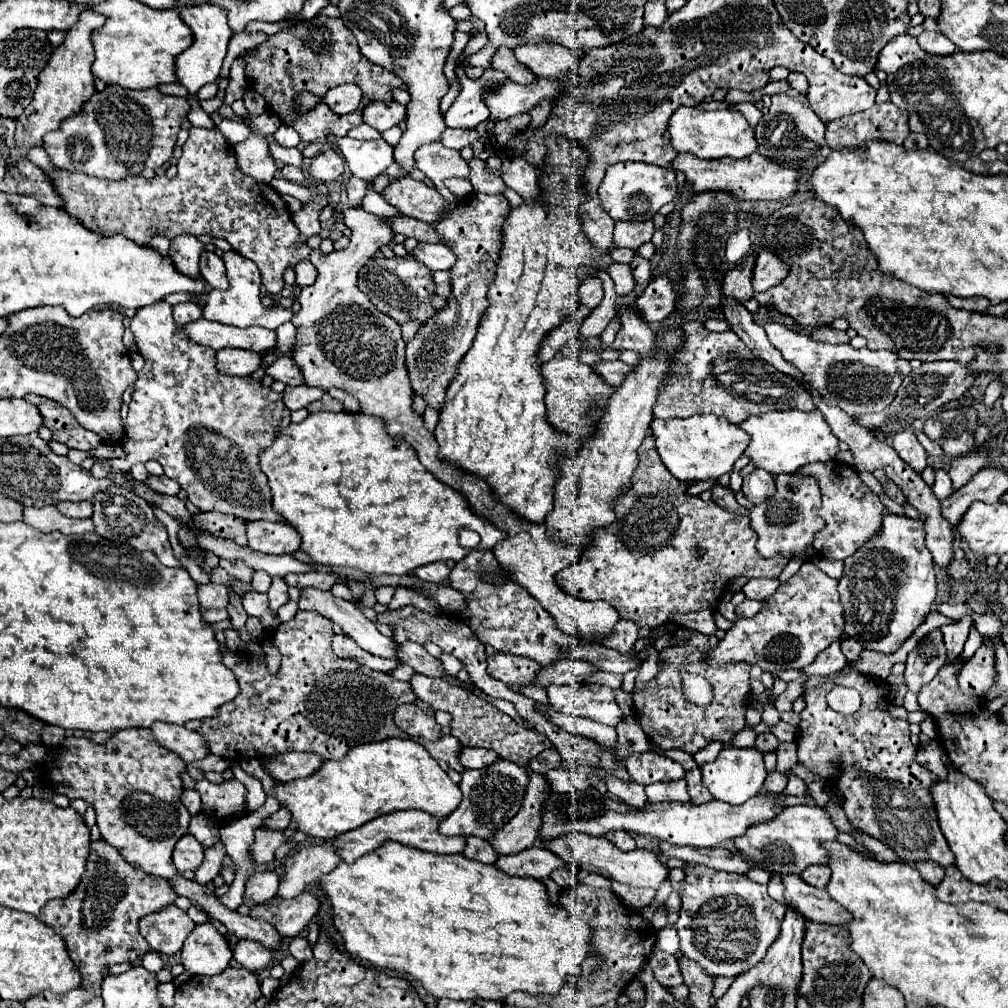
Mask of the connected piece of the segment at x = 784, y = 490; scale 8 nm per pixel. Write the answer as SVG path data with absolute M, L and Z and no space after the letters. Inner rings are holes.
M775 475L777 491L767 501L755 505L749 511L751 527L757 531L757 551L769 559L773 555L783 555L785 559L809 559L807 549L813 545L815 535L825 527L825 521L813 513L813 507L821 501L819 485L813 477L801 475Z

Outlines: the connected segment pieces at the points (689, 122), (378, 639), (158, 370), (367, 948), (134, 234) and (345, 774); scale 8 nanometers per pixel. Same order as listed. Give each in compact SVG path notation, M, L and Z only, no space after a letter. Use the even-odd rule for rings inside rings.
M681 105L669 119L667 135L675 151L693 153L699 159L719 159L719 157L743 159L757 149L753 129L739 111L703 111L699 107Z
M313 587L303 589L298 606L299 609L313 609L313 611L321 613L323 617L331 619L333 623L337 623L349 637L353 637L353 641L355 641L361 649L365 649L365 651L369 651L369 653L373 653L373 655L379 655L379 657L385 657L385 659L393 659L393 661L397 661L397 663L403 663L403 661L399 659L399 655L397 655L399 645L393 641L393 637L385 637L385 635L375 627L375 623L371 623L353 603L349 603L349 601L345 601L345 599L333 597L331 591L321 591L321 589L313 589Z
M157 301L153 305L147 307L139 307L135 311L135 315L131 317L131 331L135 335L135 343L139 347L139 353L145 357L145 367L137 373L139 379L135 383L135 391L133 391L133 401L129 403L129 417L127 417L127 427L125 427L125 437L123 437L123 447L129 453L129 463L137 463L137 461L149 461L149 459L157 459L163 469L165 475L169 479L175 479L185 491L187 491L187 499L197 507L197 509L209 509L209 511L221 511L221 513L231 513L239 519L245 521L257 521L257 519L267 519L267 521L281 521L281 517L277 517L277 513L273 513L271 509L271 493L269 493L269 485L267 485L267 477L261 473L259 469L259 461L257 455L261 453L261 449L269 447L275 439L275 429L277 427L285 427L291 423L289 419L289 409L285 409L283 401L281 401L281 393L271 391L269 387L263 387L259 381L251 381L249 377L229 377L229 375L221 375L215 369L215 351L197 343L187 341L187 337L179 331L179 327L175 325L173 317L171 317L171 305L167 301Z
M385 841L379 849L375 849L373 853L367 853L365 857L359 857L353 863L341 861L341 865L337 865L331 871L331 875L323 875L319 879L319 887L327 895L327 901L331 905L331 913L333 913L333 925L339 931L339 935L343 937L343 945L345 945L345 949L351 957L363 959L373 967L407 973L409 977L417 979L435 999L443 999L443 997L475 999L475 997L481 997L481 999L503 1001L513 991L557 995L561 985L569 981L567 977L577 977L579 971L581 971L583 959L587 959L591 955L589 925L581 919L569 917L565 913L565 909L551 905L549 897L547 897L547 891L545 891L545 885L541 881L531 879L531 877L509 877L509 875L501 873L497 867L485 865L485 863L479 863L479 861L471 861L461 853L459 855L457 853L455 855L421 853L419 849L411 849L411 847L405 847L405 845L395 843L395 841Z
M189 129L189 137L183 145L183 155L177 161L179 173L173 179L167 177L153 177L145 179L141 175L131 175L121 181L105 181L97 177L89 177L83 173L69 173L63 169L51 171L51 179L57 185L57 191L65 199L65 211L77 217L89 229L99 229L99 233L125 233L125 237L139 241L139 245L147 245L149 239L157 233L167 235L169 239L191 233L203 235L209 233L213 237L223 237L231 243L231 247L241 253L243 257L251 259L261 271L261 283L267 287L269 293L279 295L285 287L283 273L287 267L295 267L299 261L309 259L311 247L299 239L299 229L295 227L287 205L283 203L281 195L265 183L257 183L255 179L243 175L235 163L233 147L223 139L217 129Z
M385 739L377 743L355 745L339 761L325 761L311 777L281 783L259 767L242 760L240 767L263 783L267 795L275 797L291 813L297 829L309 837L333 839L345 831L391 811L423 809L437 819L447 817L461 801L459 787L447 777L439 763L413 739Z

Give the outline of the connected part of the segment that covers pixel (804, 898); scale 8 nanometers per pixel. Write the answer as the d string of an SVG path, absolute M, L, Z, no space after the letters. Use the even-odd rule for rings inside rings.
M785 875L781 881L785 885L785 903L803 917L831 925L843 925L849 919L849 913L845 913L831 897L827 897L825 889L813 889L799 875Z

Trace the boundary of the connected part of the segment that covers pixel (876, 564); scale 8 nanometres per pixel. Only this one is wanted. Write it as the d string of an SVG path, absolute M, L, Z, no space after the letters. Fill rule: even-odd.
M887 513L881 529L845 561L843 577L839 579L839 595L843 605L845 635L859 641L865 649L893 653L925 619L935 601L935 569L933 557L925 547L924 525L919 519Z

